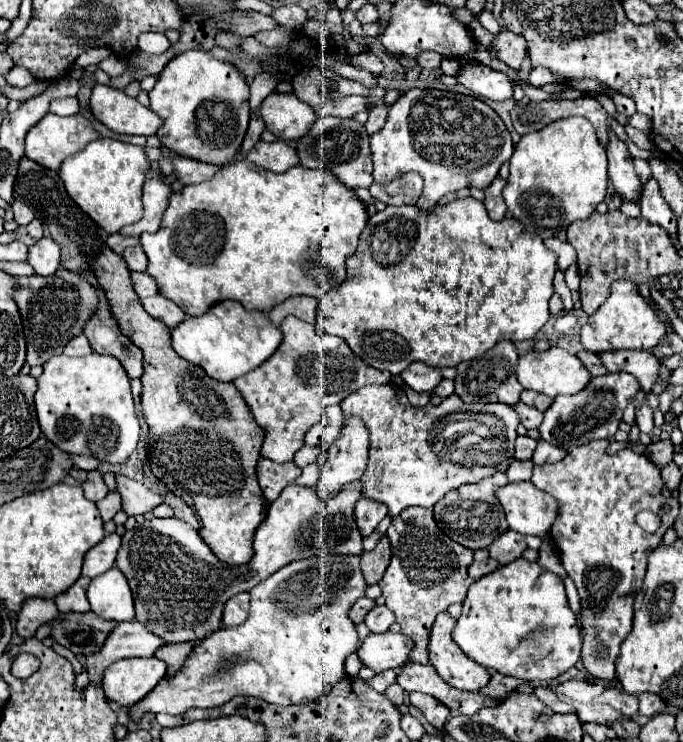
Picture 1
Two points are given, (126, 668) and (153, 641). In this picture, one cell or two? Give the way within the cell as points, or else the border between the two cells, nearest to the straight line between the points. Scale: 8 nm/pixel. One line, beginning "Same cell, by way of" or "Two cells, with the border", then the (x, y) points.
Two cells, with the border (101, 687), (101, 682), (103, 680), (107, 667), (110, 667), (113, 663), (115, 663), (115, 661), (120, 661), (121, 659), (129, 657), (154, 656)

